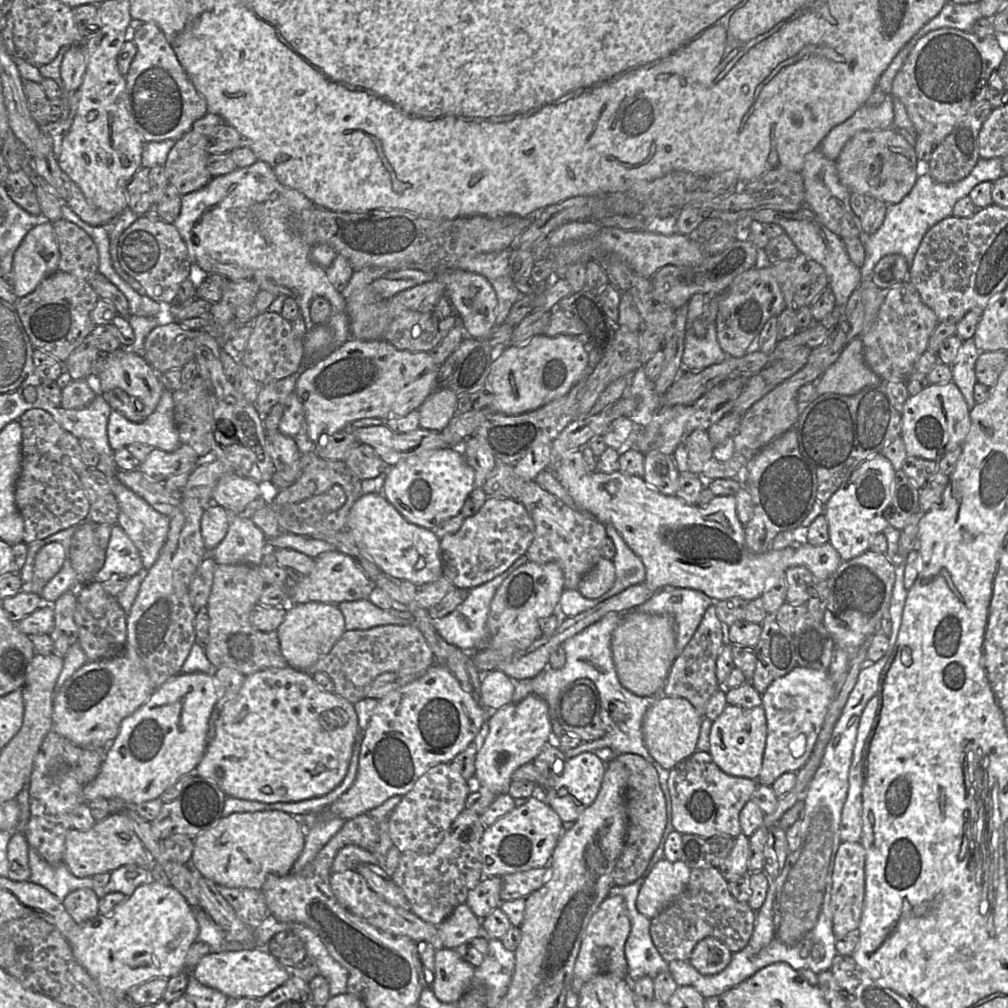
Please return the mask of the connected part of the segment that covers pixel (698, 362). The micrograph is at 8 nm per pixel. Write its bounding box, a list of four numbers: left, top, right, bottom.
[681,322,727,370]

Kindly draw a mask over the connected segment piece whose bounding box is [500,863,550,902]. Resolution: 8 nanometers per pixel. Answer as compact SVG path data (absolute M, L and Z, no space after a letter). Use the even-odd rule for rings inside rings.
M549 863L545 867L504 875L500 892L501 901L526 899L549 879Z

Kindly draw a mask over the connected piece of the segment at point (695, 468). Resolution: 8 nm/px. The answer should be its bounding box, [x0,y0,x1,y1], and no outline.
[672,430,714,475]

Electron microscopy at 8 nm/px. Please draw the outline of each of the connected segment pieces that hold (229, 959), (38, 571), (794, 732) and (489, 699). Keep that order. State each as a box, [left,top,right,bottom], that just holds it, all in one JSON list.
[[192,947,290,1000],[21,542,66,595],[758,666,835,786],[479,670,514,711]]

